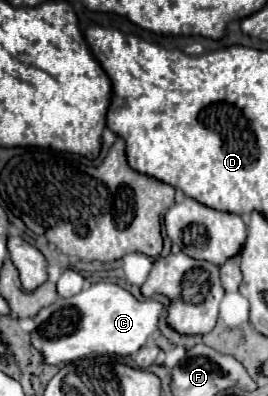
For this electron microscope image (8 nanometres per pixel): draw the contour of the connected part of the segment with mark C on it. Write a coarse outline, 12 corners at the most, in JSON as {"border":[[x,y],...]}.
{"border":[[115,283],[59,297],[35,317],[49,365],[129,357],[163,305]]}

